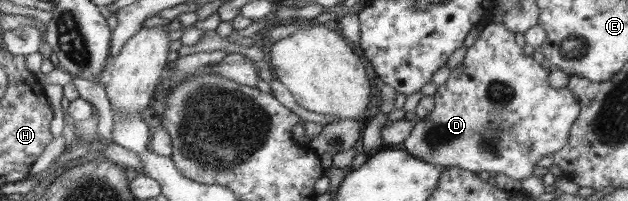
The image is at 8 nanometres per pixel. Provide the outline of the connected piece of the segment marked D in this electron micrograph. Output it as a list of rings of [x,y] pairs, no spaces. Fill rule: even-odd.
[[[497,19],[496,22],[492,21],[487,23],[475,43],[466,51],[461,65],[451,70],[450,76],[441,86],[440,92],[433,95],[433,111],[425,117],[419,117],[409,137],[406,137],[405,141],[402,141],[403,149],[407,150],[407,153],[415,155],[415,158],[422,158],[423,162],[429,162],[437,167],[455,167],[469,172],[479,173],[486,171],[490,172],[491,175],[496,174],[499,177],[510,177],[512,180],[519,182],[525,178],[532,177],[533,171],[535,171],[536,168],[535,164],[541,158],[551,156],[553,153],[558,153],[567,145],[570,136],[570,127],[579,117],[581,109],[578,98],[573,95],[573,92],[569,88],[562,87],[555,89],[555,87],[549,85],[549,79],[547,79],[547,77],[549,77],[549,67],[545,69],[541,63],[537,63],[537,61],[533,59],[533,55],[529,57],[529,55],[523,53],[523,49],[521,49],[521,47],[517,45],[517,41],[515,41],[514,31],[505,27],[505,24],[500,19]]]

